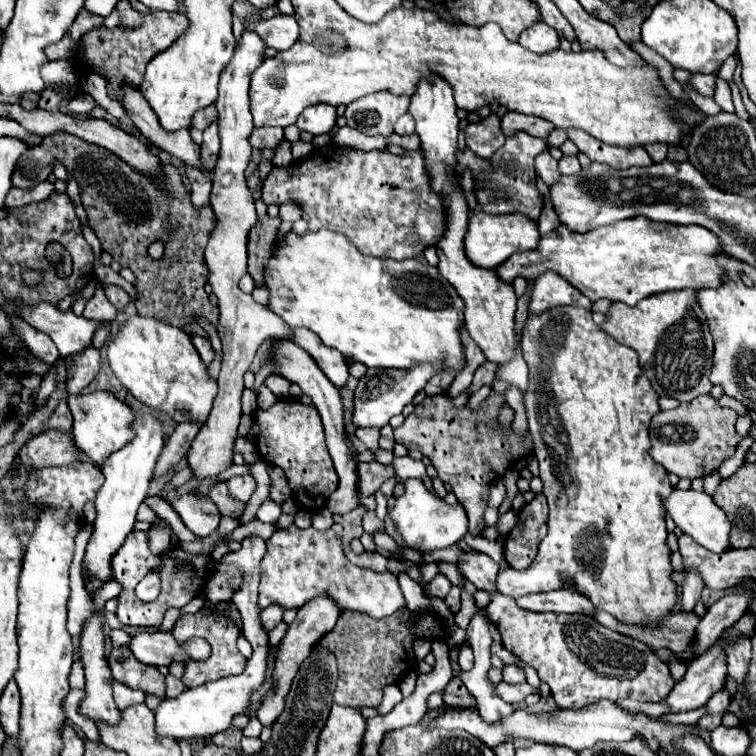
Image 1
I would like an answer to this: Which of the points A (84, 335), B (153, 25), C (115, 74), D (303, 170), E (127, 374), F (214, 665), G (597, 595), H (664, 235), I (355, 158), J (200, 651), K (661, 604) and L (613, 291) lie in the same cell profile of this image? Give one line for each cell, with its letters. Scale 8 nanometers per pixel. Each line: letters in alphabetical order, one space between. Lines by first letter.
A
B C
D I
E
F
G K
H L
J

